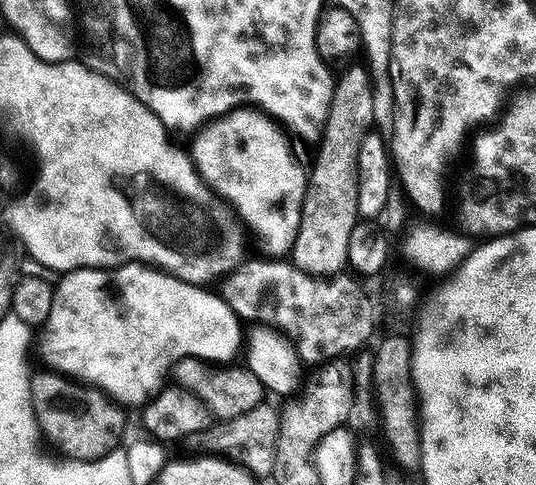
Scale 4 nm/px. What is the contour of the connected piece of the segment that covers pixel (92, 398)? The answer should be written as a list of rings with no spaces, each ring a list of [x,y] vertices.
[[[61,373],[58,378],[37,378],[31,374],[31,394],[33,408],[37,410],[37,420],[42,435],[61,452],[64,448],[105,448],[110,452],[120,445],[125,428],[126,409],[104,390],[86,382],[80,382]]]

